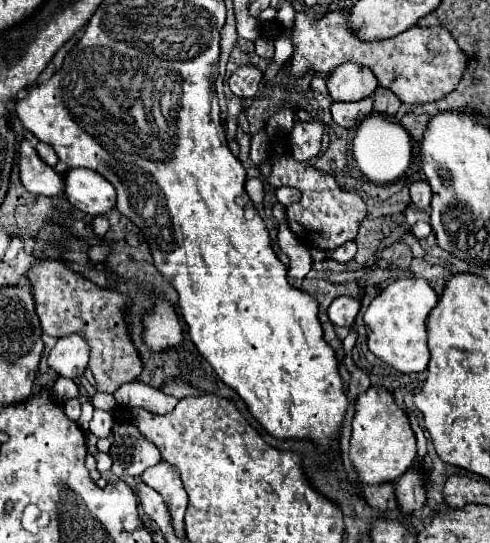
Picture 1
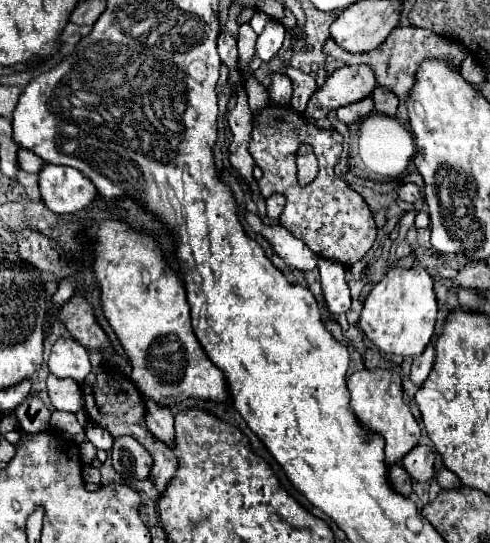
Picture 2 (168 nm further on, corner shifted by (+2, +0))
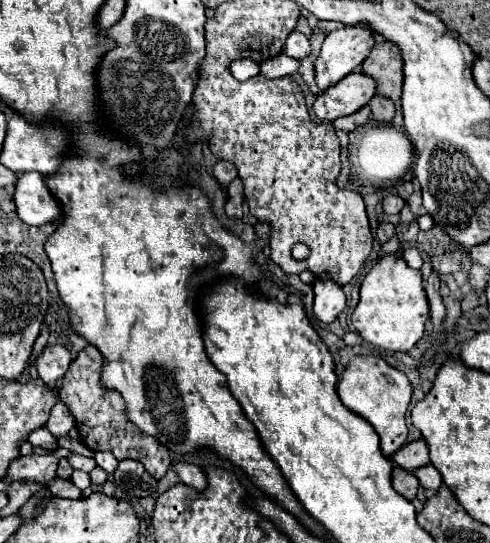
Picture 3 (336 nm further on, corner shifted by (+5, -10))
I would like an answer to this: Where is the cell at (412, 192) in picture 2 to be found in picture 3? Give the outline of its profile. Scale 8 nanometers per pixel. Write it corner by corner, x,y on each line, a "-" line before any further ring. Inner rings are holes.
388,195
382,199
382,205
384,205
384,213
400,213
406,205
406,201
398,195

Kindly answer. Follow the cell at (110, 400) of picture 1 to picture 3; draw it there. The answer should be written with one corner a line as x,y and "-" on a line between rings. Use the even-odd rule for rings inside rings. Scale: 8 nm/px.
46,345
44,353
38,357
38,375
48,385
54,387
58,379
62,379
72,363
72,355
64,345

